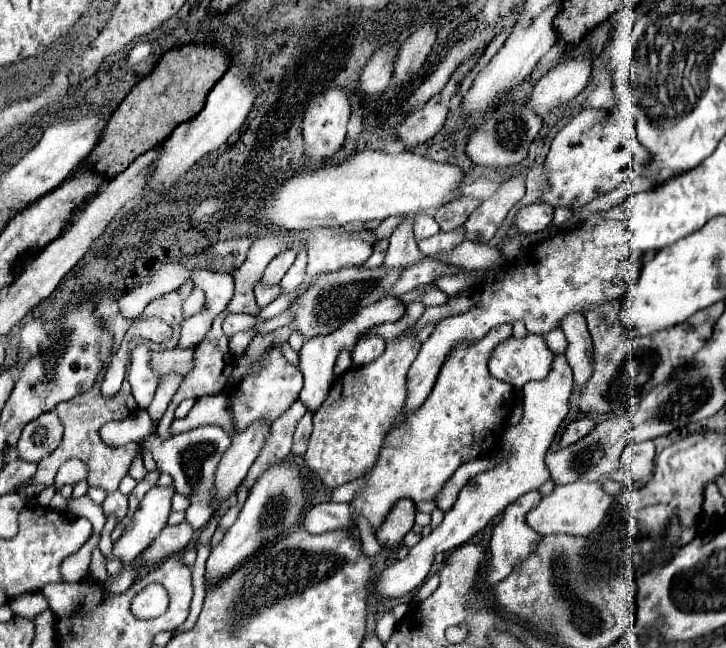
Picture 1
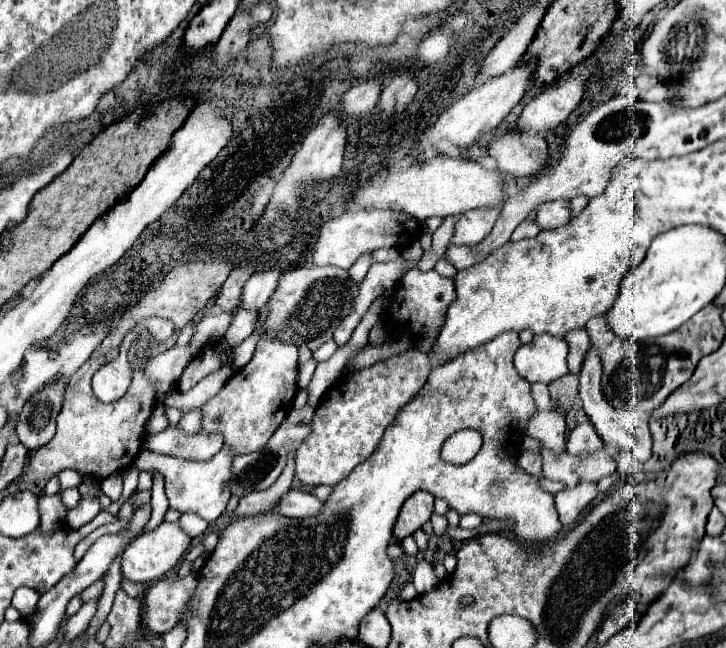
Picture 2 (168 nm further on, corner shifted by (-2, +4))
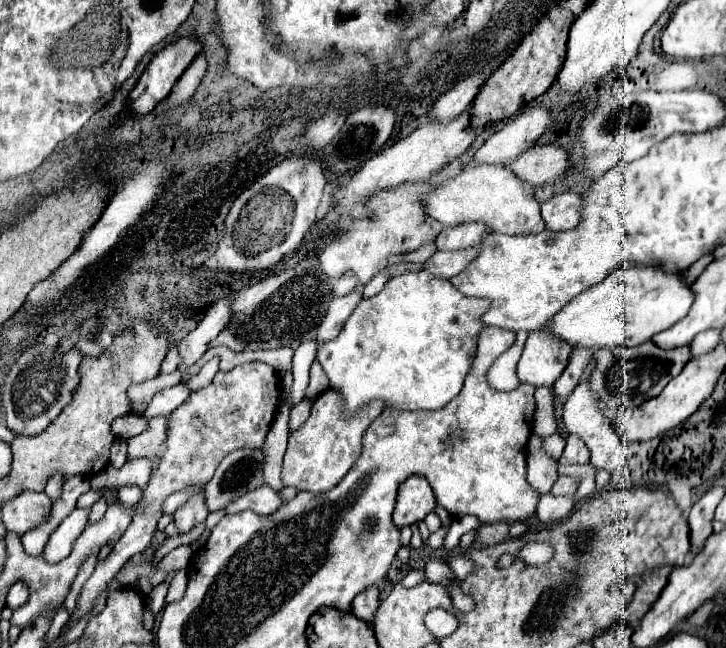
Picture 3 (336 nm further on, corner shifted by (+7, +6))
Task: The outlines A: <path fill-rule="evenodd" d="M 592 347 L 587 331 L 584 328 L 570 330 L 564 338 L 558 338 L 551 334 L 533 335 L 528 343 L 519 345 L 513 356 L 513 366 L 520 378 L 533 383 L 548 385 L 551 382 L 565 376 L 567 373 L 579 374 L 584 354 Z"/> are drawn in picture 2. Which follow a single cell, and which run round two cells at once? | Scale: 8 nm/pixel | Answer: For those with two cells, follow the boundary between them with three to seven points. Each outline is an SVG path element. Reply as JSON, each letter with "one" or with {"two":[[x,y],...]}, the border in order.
{"A":{"two":[[564,338],[567,346],[565,359],[569,371]]}}

